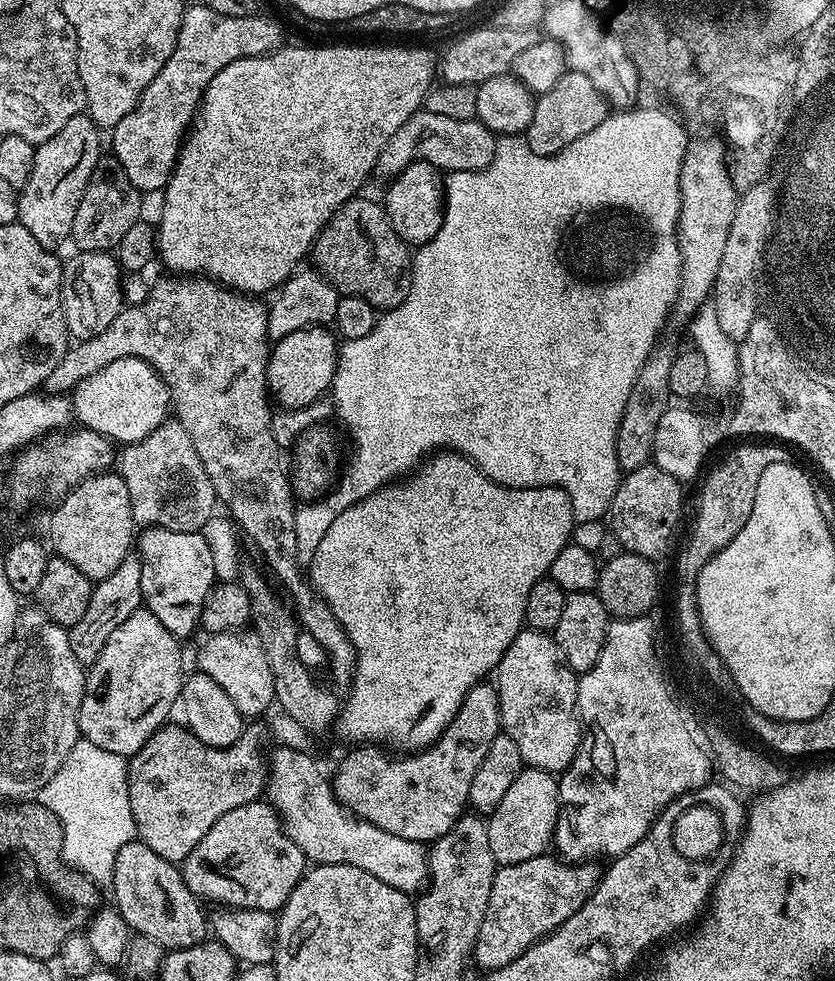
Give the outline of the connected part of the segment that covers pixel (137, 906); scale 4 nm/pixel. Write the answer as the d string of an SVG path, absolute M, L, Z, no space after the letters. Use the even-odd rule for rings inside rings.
M138 838L126 842L114 858L114 870L110 881L116 895L114 907L126 918L133 933L158 942L165 950L189 948L204 943L210 932L210 920L200 909L201 901L186 886L183 871L170 863L162 854L154 854Z

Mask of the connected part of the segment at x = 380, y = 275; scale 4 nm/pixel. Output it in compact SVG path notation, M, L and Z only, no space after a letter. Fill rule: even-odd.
M353 198L347 200L331 218L328 225L318 234L312 246L310 260L321 276L336 288L340 296L353 296L366 298L370 306L377 310L396 308L406 298L412 285L412 257L409 245L404 243L402 237L394 230L390 218L384 212L383 203L372 200Z

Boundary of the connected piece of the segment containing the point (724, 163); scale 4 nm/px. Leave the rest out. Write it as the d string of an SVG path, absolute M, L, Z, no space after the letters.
M717 136L693 139L680 167L680 220L676 223L676 240L680 244L680 289L676 295L674 316L685 322L695 317L706 300L710 287L715 286L715 278L722 262L720 248L727 247L724 245L724 232L728 232L728 220L732 220L732 190L735 185L732 184L729 161L726 159L725 141Z

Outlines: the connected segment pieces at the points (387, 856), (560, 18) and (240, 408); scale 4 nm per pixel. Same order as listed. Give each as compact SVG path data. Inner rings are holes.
M296 748L271 749L266 800L277 812L284 832L304 852L305 861L318 864L349 864L374 874L394 890L416 894L428 883L428 848L425 845L386 834L344 807L334 794L329 777L320 773L316 760Z
M562 3L552 8L550 12L542 12L543 35L549 40L559 40L560 46L564 51L565 61L569 64L571 71L580 72L586 78L590 78L590 82L594 82L594 86L604 95L609 105L616 110L627 110L637 103L636 95L642 88L642 81L638 70L635 69L634 62L630 60L630 55L626 54L626 46L611 30L608 34L601 31L593 20L589 19L588 12L576 3Z
M191 274L168 279L172 280L160 280L156 285L153 283L147 298L141 304L127 305L116 315L114 322L102 330L102 334L69 346L62 362L58 362L52 371L51 391L56 394L71 393L78 382L90 378L90 374L98 374L102 366L110 366L110 362L118 362L118 358L146 361L166 382L168 395L174 401L175 419L179 420L186 434L190 434L190 442L194 442L194 450L198 450L198 458L202 458L202 466L206 466L206 474L210 474L217 501L223 507L224 504L228 507L227 515L231 523L235 527L237 524L248 535L249 542L264 559L263 567L270 573L271 579L283 589L286 596L288 591L287 599L301 629L316 639L317 646L328 655L333 670L347 677L356 666L354 646L338 618L334 618L331 606L312 587L309 577L302 571L302 564L300 568L296 561L298 537L297 505L292 504L294 485L285 461L284 464L280 461L282 448L276 443L272 429L274 412L272 408L268 409L269 309L264 304L260 305L259 299L242 292L233 292L214 280Z

